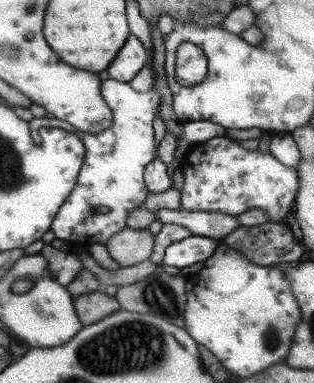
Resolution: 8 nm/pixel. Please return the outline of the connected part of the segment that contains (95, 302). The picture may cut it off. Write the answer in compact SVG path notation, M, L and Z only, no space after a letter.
M102 290L75 297L76 314L84 327L117 313L122 309L119 304L114 296L109 296Z

